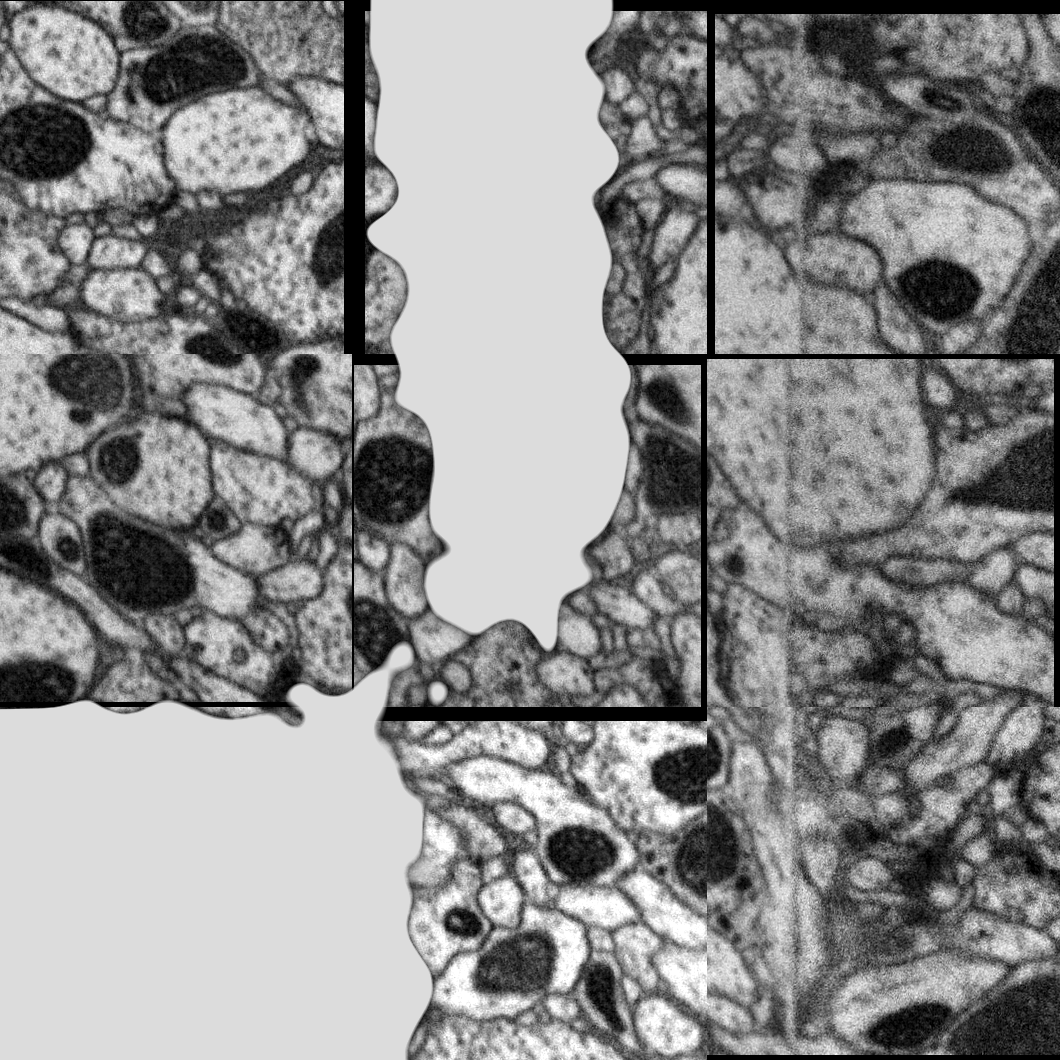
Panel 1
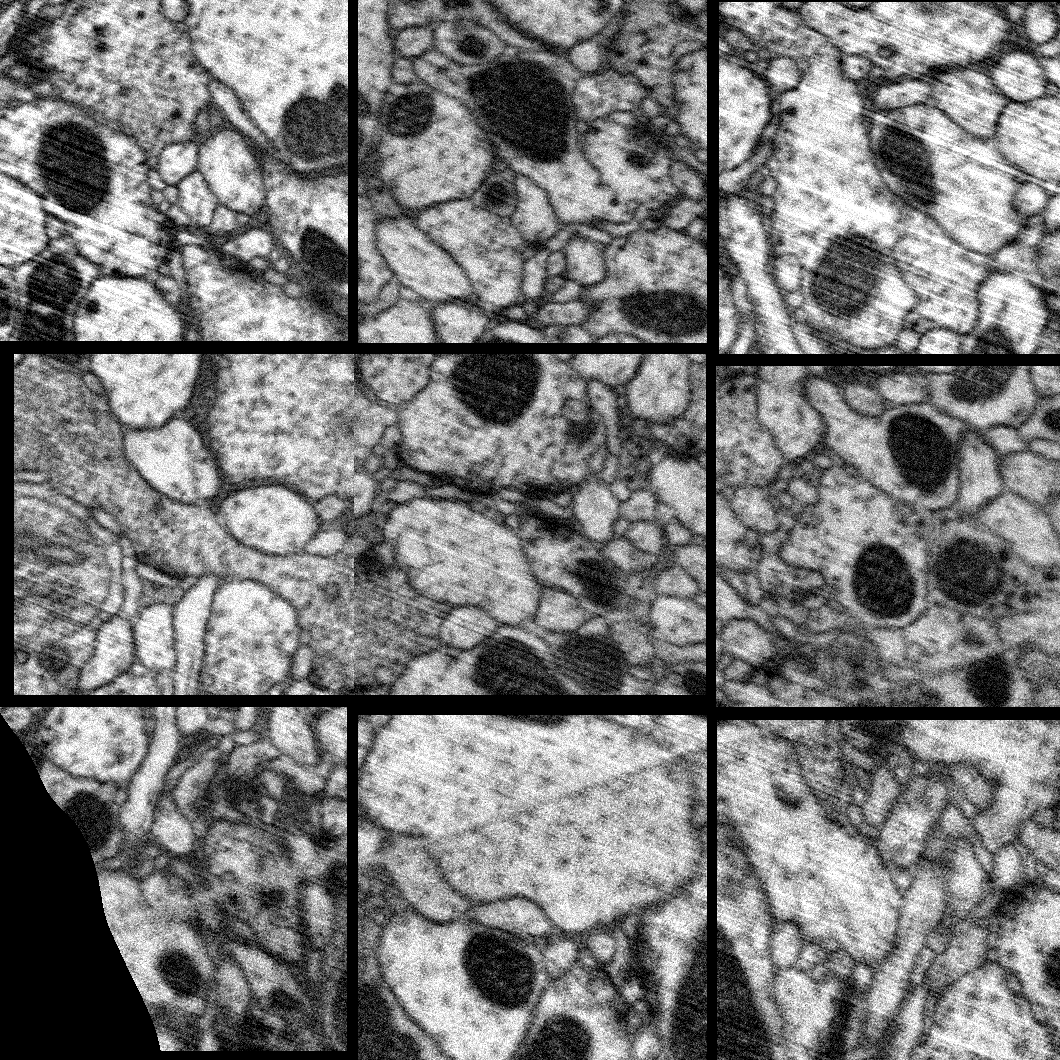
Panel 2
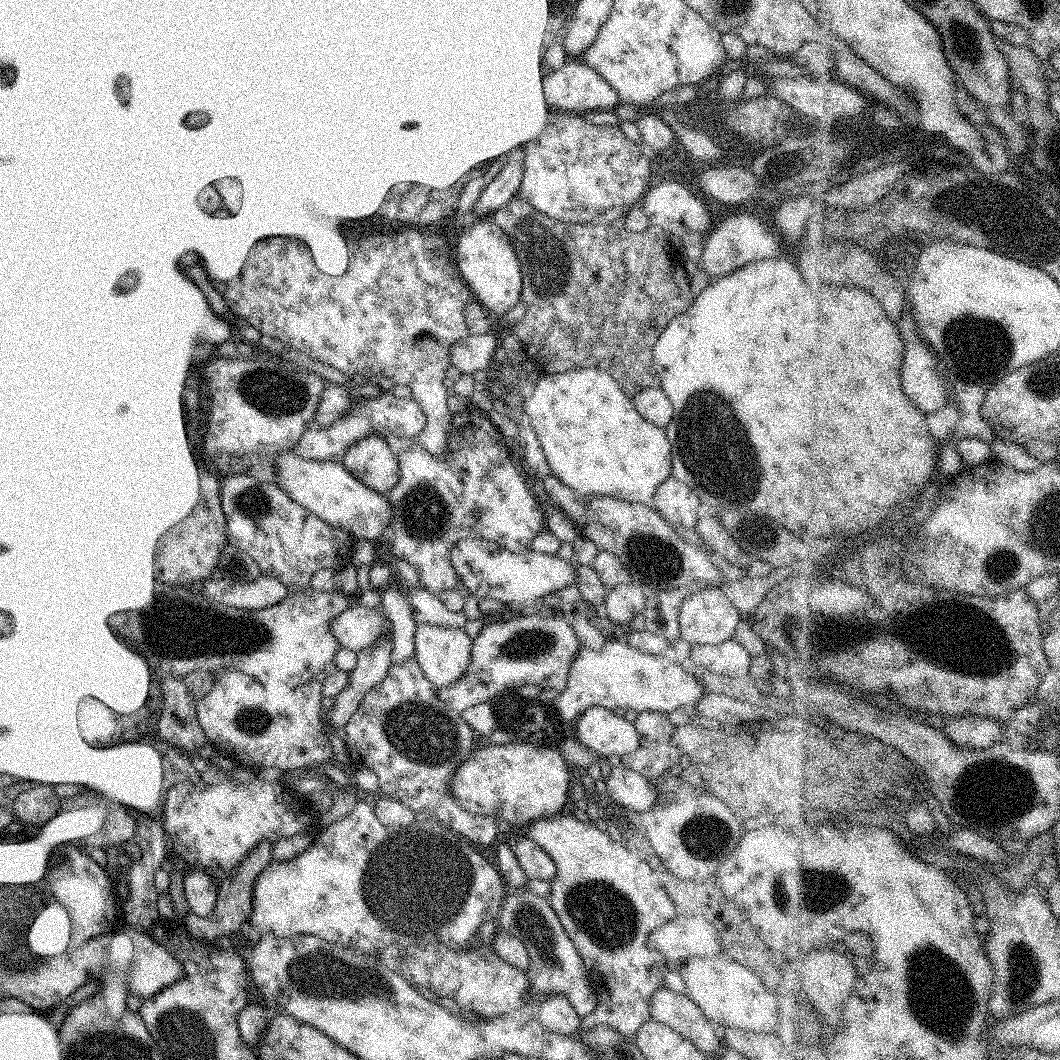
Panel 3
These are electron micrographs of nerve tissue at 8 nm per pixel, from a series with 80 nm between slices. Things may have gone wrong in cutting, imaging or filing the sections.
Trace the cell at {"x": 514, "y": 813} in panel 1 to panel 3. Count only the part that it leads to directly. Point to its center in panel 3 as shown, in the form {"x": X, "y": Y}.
{"x": 537, "y": 866}

